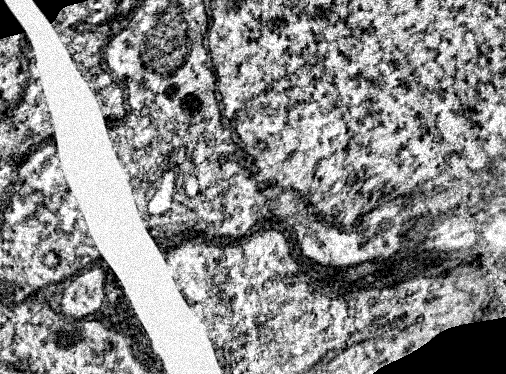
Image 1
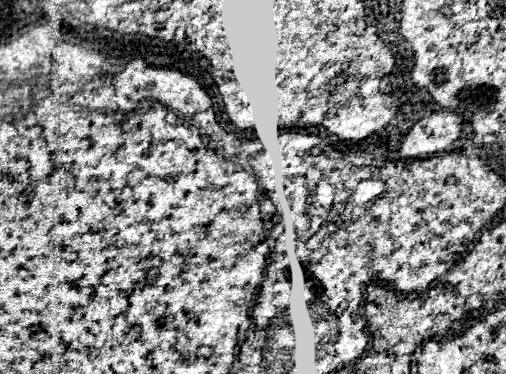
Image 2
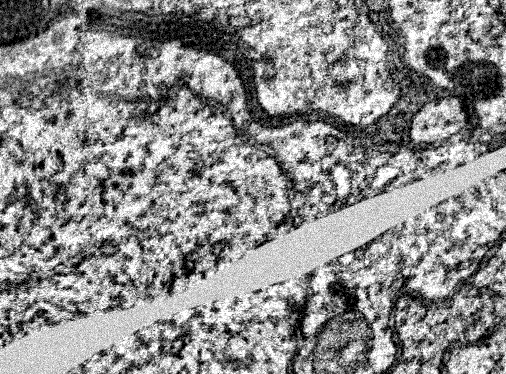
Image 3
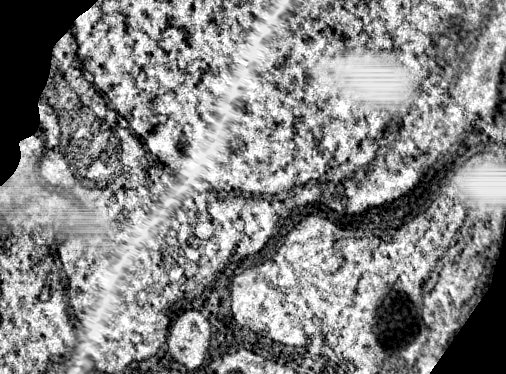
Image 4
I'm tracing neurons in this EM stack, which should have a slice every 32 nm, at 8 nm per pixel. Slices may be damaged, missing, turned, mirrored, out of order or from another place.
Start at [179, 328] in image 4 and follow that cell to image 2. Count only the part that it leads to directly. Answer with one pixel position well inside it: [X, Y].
[428, 136]

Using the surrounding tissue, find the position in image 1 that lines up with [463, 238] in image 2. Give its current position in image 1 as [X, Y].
[14, 210]

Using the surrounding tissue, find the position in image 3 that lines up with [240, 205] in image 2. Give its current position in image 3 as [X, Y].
[264, 190]

